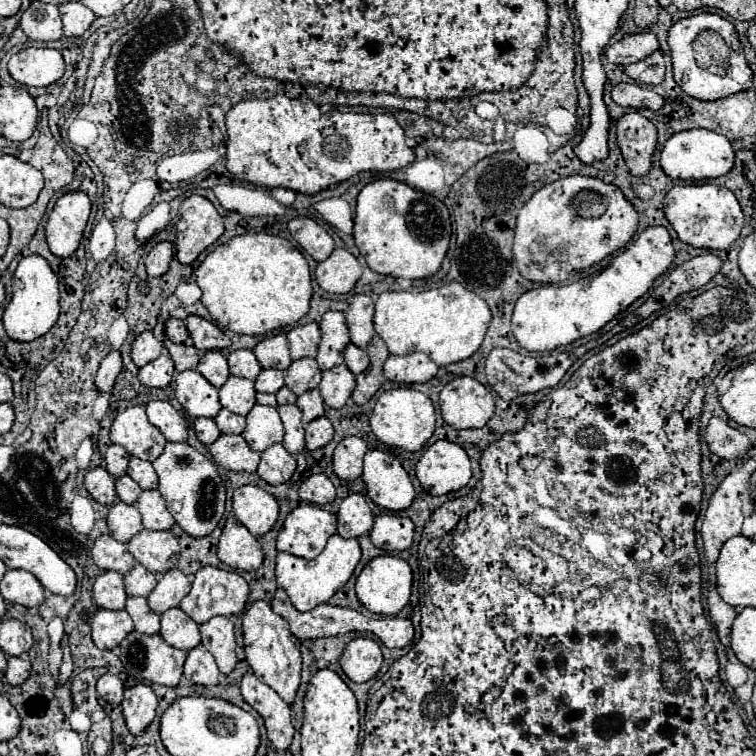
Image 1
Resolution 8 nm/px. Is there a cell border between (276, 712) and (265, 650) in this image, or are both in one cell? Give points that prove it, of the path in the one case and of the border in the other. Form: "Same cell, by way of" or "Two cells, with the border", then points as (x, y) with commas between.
Two cells, with the border (251, 670), (262, 683), (269, 685), (291, 706)

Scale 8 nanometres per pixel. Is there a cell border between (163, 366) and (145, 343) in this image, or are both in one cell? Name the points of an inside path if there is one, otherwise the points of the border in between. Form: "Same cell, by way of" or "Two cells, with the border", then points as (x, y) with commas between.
Two cells, with the border (139, 368), (144, 367), (146, 363), (154, 361), (154, 359), (157, 359), (158, 357), (160, 357), (161, 354), (164, 353)

